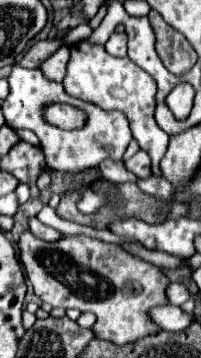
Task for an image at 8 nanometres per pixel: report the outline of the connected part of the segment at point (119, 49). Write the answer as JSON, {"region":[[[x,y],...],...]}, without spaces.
{"region":[[[114,32],[106,42],[106,52],[110,52],[112,56],[126,56],[126,44],[128,44],[128,34]]]}

